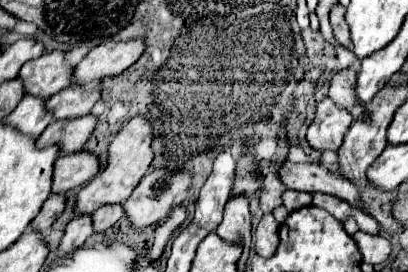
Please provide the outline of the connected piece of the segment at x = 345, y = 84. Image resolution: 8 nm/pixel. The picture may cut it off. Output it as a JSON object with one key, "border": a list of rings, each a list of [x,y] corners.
{"border":[[[356,64],[346,70],[340,70],[330,80],[330,94],[328,94],[338,106],[344,106],[348,112],[352,112],[354,118],[356,114],[364,114],[366,108],[366,104],[360,104],[356,100],[356,76],[358,76]]]}

